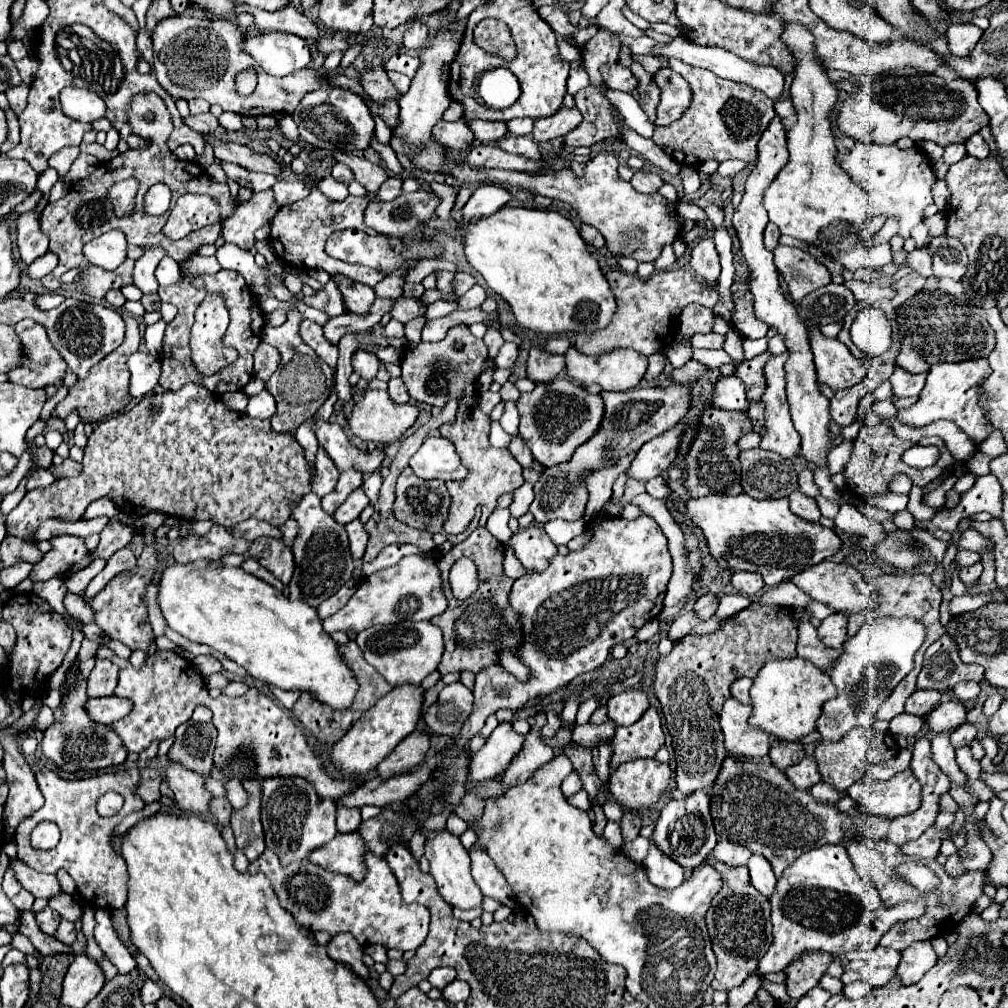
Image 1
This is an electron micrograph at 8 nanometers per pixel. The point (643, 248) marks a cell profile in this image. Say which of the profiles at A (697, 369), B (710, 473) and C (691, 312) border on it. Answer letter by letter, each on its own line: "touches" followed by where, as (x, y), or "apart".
A: apart
B: apart
C: apart

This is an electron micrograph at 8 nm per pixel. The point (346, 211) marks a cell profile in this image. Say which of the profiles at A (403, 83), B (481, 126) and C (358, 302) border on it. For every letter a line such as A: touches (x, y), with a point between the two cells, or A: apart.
A: apart
B: apart
C: touches (353, 280)

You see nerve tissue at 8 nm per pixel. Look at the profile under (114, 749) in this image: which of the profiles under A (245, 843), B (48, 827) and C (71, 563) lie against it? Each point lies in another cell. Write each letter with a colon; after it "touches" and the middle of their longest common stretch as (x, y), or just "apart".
A: apart
B: apart
C: apart

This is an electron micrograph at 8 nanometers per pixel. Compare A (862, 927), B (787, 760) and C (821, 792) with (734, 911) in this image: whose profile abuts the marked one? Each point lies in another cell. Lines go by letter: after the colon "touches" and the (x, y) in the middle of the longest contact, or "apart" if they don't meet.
A: touches (771, 934)
B: apart
C: apart

